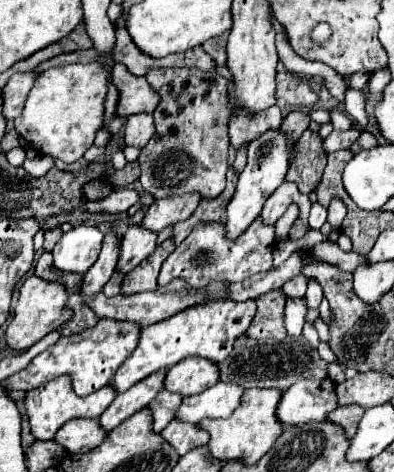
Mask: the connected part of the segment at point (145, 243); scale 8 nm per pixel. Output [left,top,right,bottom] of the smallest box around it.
[117,223,157,273]

